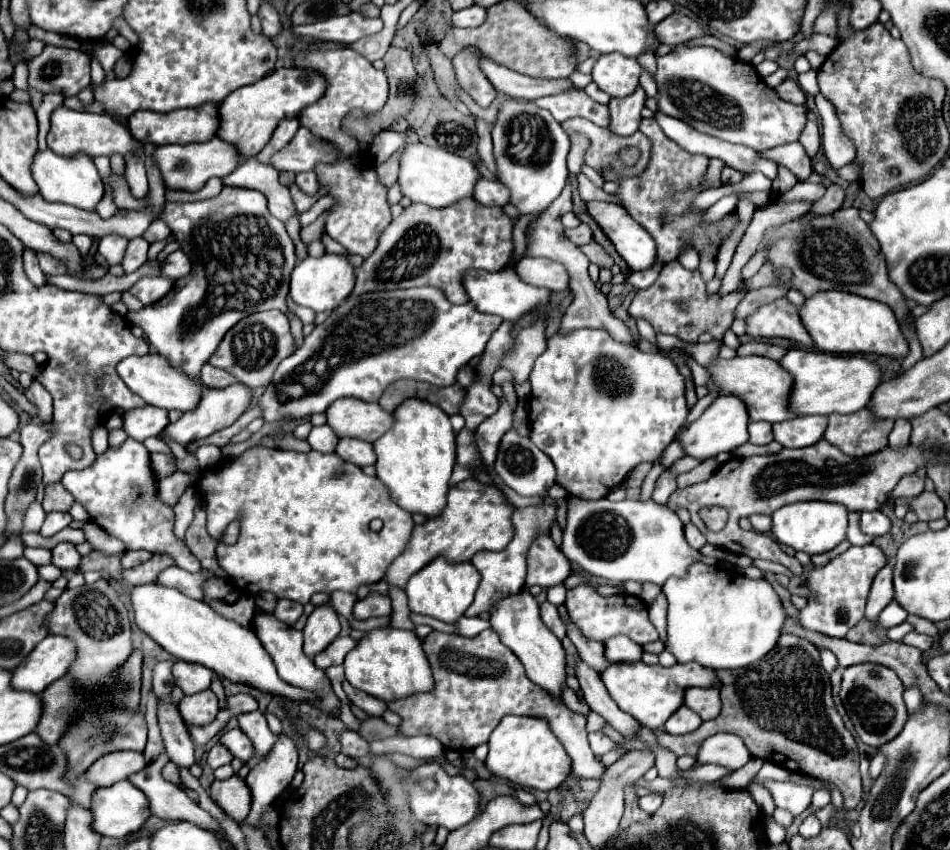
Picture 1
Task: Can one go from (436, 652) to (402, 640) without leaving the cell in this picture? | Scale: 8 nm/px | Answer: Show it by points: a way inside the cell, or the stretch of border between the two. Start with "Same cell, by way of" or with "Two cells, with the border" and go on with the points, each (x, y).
Two cells, with the border (387, 702), (393, 702), (395, 699), (402, 699), (409, 695), (421, 694), (434, 689), (434, 679), (427, 656), (423, 651), (422, 640)

